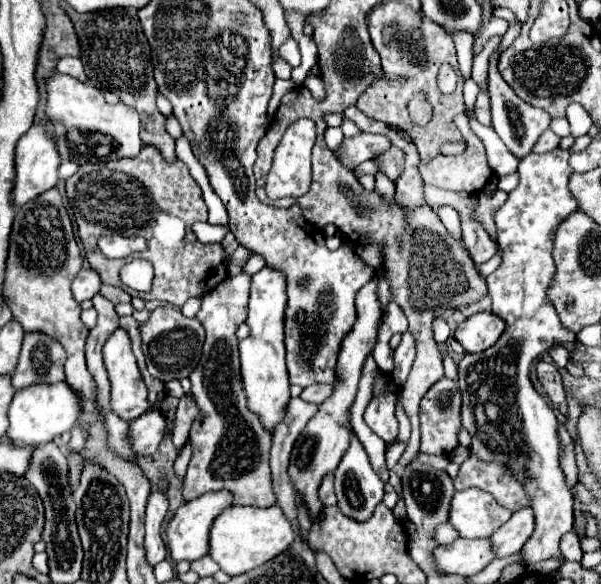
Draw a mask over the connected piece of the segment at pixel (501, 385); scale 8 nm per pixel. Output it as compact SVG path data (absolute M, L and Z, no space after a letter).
M555 148L547 154L529 154L519 162L519 186L509 194L507 202L495 214L503 264L491 276L487 276L487 288L489 288L489 296L493 298L493 310L495 314L503 316L503 320L507 322L507 328L495 346L479 354L467 354L459 362L459 388L463 394L463 406L461 406L463 426L469 430L471 438L479 438L479 454L495 454L495 462L501 462L507 468L511 468L533 498L531 506L535 510L535 532L527 540L527 544L521 548L519 552L521 560L517 562L519 566L525 566L525 568L549 558L559 558L561 562L565 562L563 554L559 552L559 542L561 542L561 536L571 532L573 528L573 498L559 466L561 448L555 432L557 418L553 414L553 408L535 390L529 378L533 362L543 352L547 352L553 342L567 344L575 340L575 334L561 326L555 308L549 304L545 296L545 290L551 284L551 278L555 272L555 264L551 256L555 232L569 214L579 210L577 200L575 196L571 196L571 190L569 190L569 176L573 174L573 170L569 168L567 160L569 160L569 152Z

